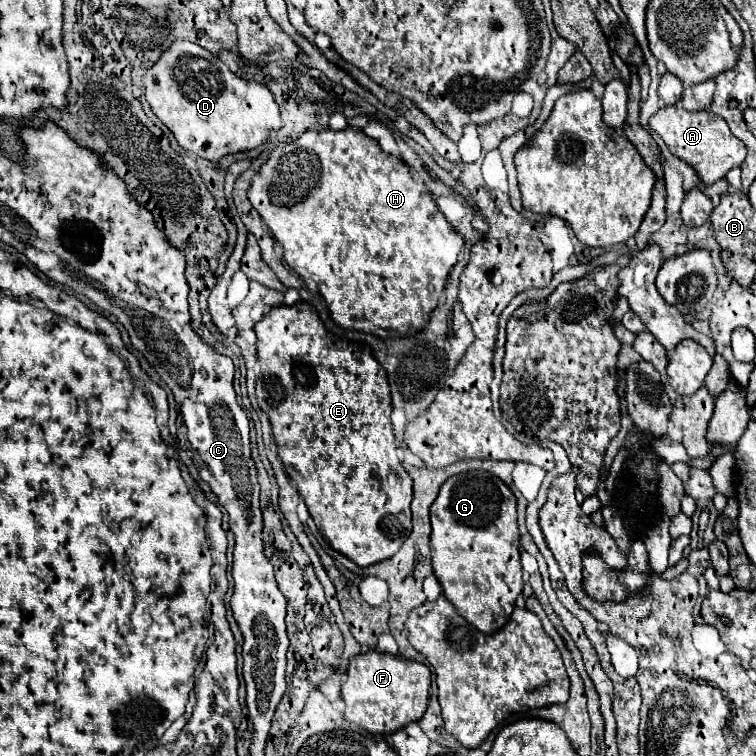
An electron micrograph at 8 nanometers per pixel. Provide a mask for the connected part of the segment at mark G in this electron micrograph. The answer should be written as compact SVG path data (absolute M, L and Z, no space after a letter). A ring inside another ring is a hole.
M486 471L460 473L440 487L436 501L430 507L432 521L432 567L446 599L456 611L478 631L494 633L506 625L514 611L516 597L522 593L522 565L520 565L520 533L516 525L516 497L506 483Z

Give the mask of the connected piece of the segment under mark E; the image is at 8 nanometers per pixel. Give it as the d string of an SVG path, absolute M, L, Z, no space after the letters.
M306 301L290 307L272 307L270 313L256 323L254 331L258 335L256 345L260 363L256 381L258 405L272 423L278 457L308 505L318 531L332 549L360 567L392 557L412 533L412 477L396 455L390 421L390 385L384 367L380 367L366 343L330 337L316 309Z

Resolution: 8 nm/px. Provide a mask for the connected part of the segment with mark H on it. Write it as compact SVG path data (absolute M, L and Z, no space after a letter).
M346 127L342 131L332 131L332 129L322 129L322 131L306 131L300 135L300 139L296 143L286 143L276 147L268 161L262 165L262 169L258 171L258 175L254 175L252 185L248 189L248 199L252 201L254 209L260 213L260 217L264 219L264 223L270 227L274 239L284 247L284 261L304 279L312 279L318 287L318 291L322 293L328 309L330 309L330 317L342 329L354 329L354 331L362 331L362 333L370 333L376 335L380 339L396 339L396 337L412 337L418 331L422 331L428 321L432 311L436 309L440 295L444 291L446 279L450 269L456 265L460 249L464 247L464 239L454 231L454 227L444 219L444 215L438 211L432 195L428 193L426 185L422 181L416 181L410 175L410 169L406 163L402 163L400 159L396 159L394 155L386 155L380 145L370 139L364 131L360 129L352 129Z

